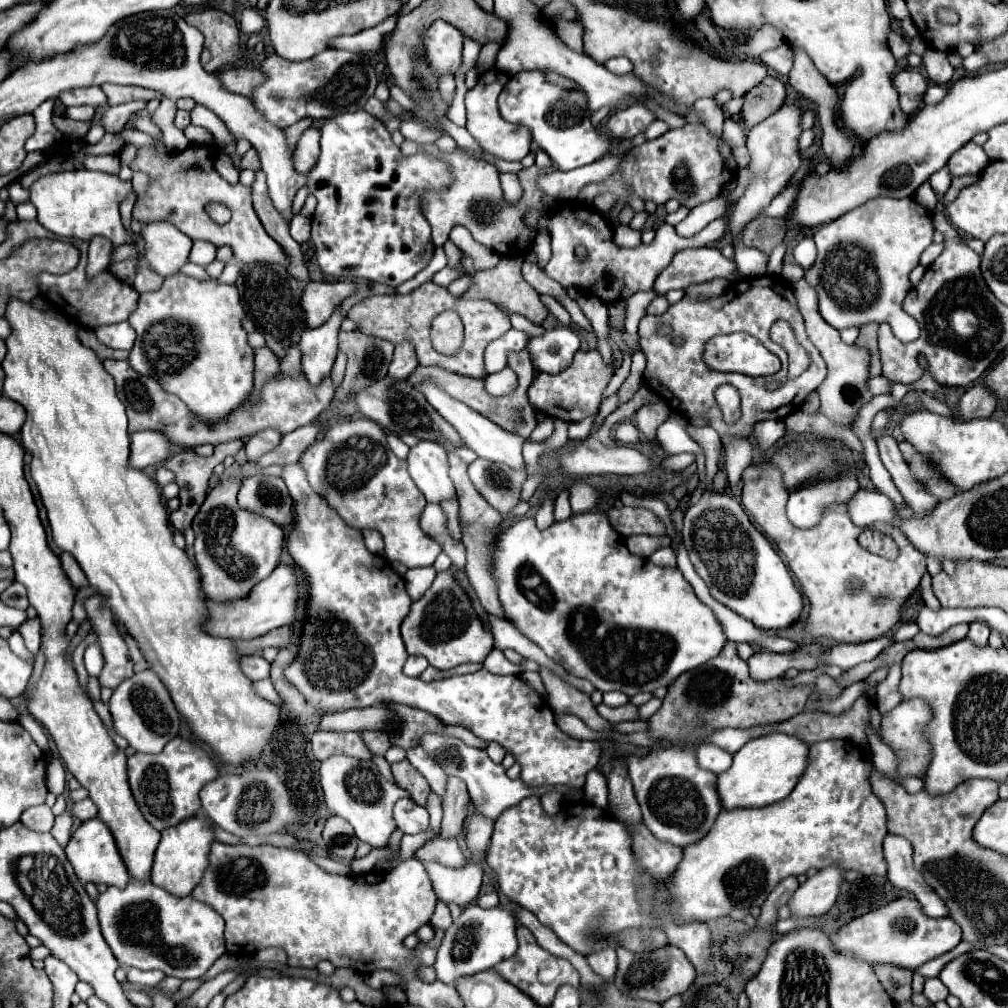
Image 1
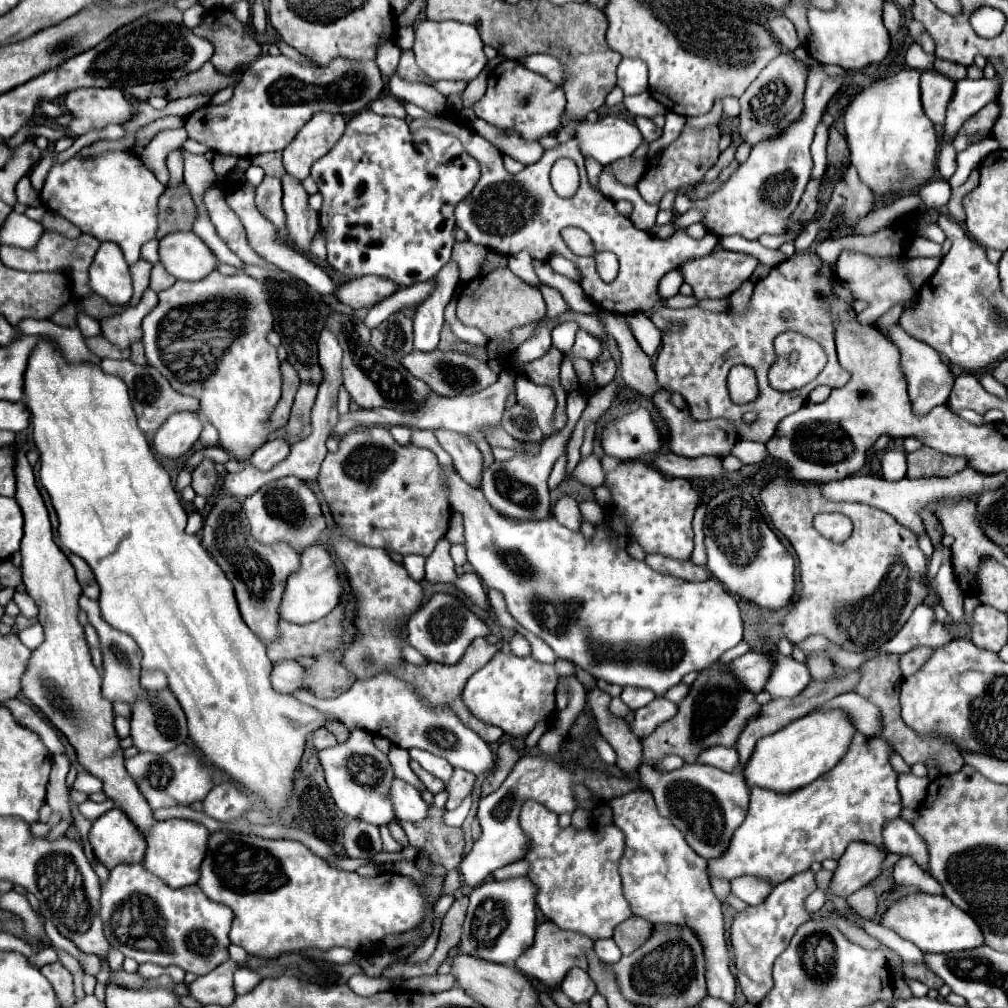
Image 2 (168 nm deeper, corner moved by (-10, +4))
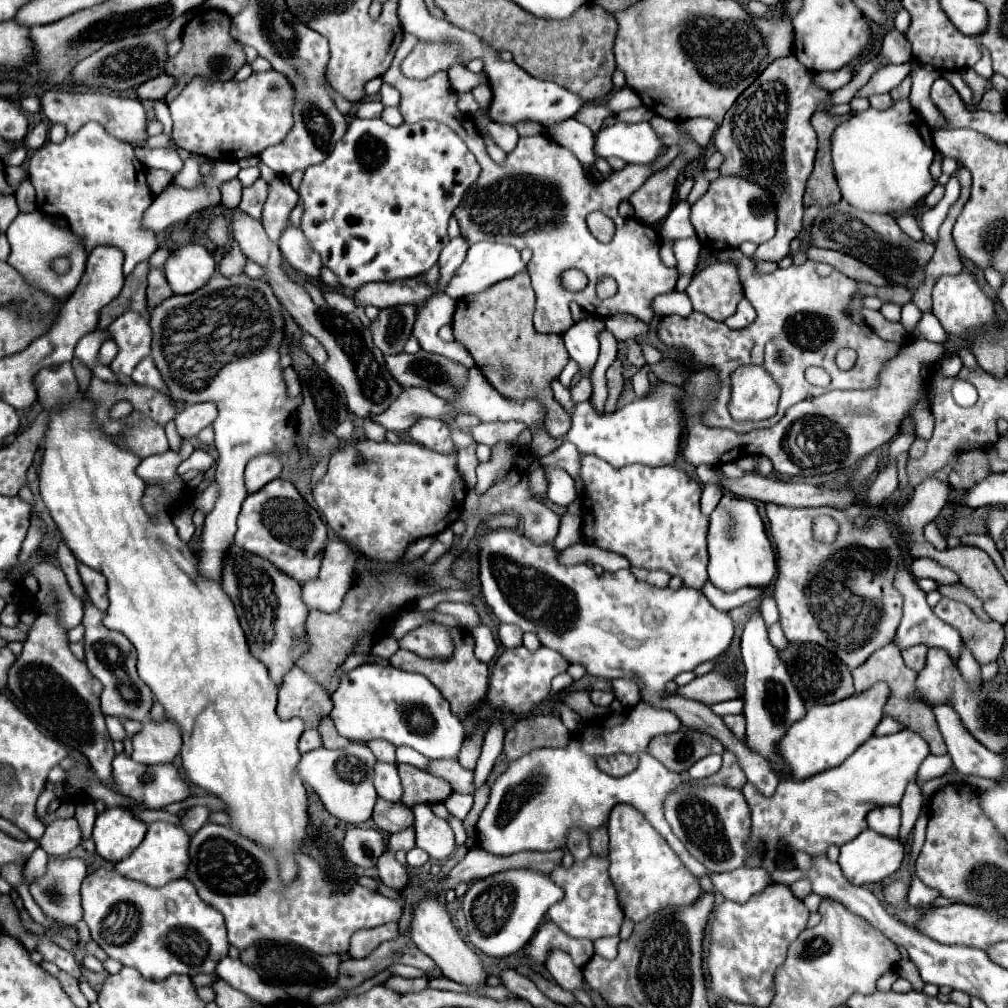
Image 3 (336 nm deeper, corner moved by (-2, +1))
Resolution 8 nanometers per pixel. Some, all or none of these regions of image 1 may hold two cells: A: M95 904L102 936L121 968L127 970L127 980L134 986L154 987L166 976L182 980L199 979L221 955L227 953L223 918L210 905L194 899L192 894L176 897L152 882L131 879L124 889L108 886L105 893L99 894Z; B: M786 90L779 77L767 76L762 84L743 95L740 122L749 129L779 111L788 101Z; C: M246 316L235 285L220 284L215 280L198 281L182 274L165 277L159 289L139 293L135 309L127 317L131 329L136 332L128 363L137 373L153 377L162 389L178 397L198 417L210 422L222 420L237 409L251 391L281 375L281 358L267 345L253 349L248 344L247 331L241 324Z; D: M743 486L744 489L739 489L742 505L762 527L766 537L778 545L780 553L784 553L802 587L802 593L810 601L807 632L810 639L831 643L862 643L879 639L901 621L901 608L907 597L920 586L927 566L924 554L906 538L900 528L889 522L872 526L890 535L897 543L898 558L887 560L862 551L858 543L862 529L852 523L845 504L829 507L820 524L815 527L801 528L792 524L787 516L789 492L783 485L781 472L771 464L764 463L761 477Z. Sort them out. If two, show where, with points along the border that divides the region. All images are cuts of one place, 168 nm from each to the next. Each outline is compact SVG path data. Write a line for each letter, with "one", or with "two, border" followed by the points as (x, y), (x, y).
A: two, border (126, 969), (130, 966), (140, 969), (158, 969), (166, 975)
B: one
C: two, border (254, 349), (252, 355), (254, 361), (253, 385), (255, 387)
D: one

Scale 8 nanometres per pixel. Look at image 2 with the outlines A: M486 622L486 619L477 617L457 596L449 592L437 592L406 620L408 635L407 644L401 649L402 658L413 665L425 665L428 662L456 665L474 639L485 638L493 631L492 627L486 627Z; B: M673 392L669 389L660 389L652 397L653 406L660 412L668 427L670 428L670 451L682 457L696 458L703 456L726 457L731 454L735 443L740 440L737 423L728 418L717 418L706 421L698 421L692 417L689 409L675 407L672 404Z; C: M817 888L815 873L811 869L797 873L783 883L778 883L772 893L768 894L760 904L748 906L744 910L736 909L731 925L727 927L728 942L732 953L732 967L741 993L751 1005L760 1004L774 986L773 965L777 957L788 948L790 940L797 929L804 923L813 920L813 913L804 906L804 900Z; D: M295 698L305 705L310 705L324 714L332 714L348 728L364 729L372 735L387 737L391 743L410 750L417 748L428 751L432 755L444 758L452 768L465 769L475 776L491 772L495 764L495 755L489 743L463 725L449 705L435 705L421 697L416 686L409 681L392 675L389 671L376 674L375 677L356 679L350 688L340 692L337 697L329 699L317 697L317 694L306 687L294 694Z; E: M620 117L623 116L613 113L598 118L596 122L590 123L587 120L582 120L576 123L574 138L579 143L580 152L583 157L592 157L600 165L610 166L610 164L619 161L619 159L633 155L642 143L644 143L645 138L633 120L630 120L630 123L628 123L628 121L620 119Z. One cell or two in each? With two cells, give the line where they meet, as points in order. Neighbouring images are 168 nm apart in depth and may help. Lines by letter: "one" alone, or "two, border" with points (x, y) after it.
A: two, border (407, 644), (409, 643), (429, 661)
B: one
C: one
D: one
E: one

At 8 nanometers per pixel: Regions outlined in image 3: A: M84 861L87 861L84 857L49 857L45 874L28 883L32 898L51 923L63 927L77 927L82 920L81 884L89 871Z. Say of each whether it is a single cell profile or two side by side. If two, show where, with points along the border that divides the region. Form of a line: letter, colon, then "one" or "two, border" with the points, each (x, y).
A: one

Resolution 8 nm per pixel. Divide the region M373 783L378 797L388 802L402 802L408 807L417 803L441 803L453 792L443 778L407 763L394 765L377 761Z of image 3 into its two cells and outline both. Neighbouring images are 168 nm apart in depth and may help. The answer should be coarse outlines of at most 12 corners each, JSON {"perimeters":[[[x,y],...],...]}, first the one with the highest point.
{"perimeters":[[[377,761],[373,773],[378,797],[402,802],[397,765]],[[397,763],[402,804],[441,803],[453,792],[446,780]]]}

